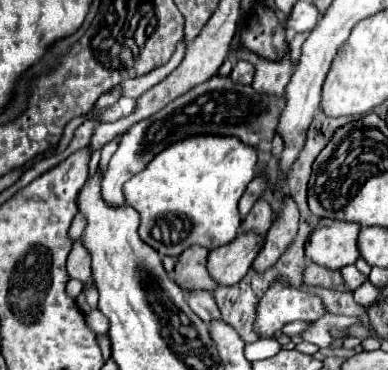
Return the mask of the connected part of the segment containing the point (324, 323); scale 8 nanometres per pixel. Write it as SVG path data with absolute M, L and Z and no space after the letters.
M326 314L326 316L322 316L320 320L316 320L316 322L312 324L312 328L308 328L308 330L302 334L302 338L300 335L296 335L291 337L291 341L297 345L302 342L302 340L306 340L306 342L312 342L312 344L316 344L316 346L320 346L320 348L328 348L328 346L332 344L332 336L330 336L330 332L328 332L332 326L348 328L358 322L359 319L356 316L332 316L332 314Z

